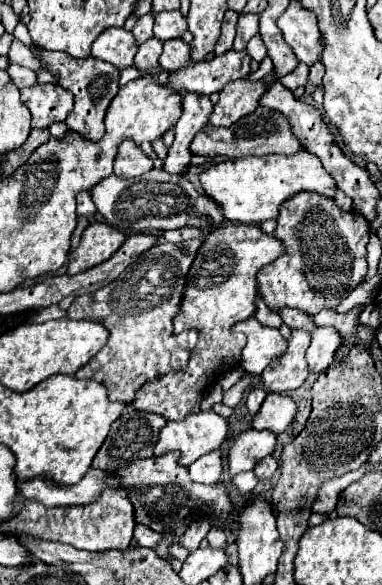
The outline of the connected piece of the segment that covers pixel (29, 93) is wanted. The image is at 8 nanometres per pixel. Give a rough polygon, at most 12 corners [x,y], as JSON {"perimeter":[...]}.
{"perimeter":[[56,84],[20,92],[34,128],[64,122],[72,94]]}

